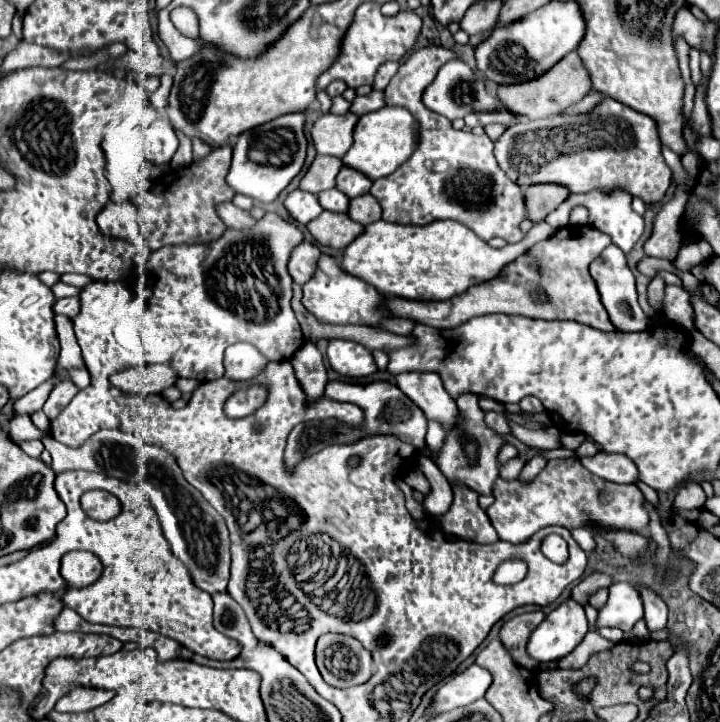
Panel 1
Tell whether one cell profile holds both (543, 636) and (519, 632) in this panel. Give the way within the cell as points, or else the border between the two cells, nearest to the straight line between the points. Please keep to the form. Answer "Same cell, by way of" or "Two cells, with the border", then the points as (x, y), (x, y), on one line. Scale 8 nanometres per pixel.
Two cells, with the border (538, 664), (529, 655), (526, 655), (526, 645), (531, 632), (539, 627), (539, 624), (541, 624), (546, 616)

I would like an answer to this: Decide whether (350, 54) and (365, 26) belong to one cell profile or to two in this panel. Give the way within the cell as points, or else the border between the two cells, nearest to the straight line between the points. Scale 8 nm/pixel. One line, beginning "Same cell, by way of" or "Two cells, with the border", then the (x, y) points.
Same cell, by way of (350, 49)

